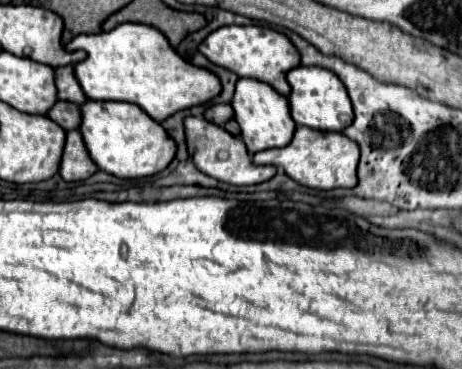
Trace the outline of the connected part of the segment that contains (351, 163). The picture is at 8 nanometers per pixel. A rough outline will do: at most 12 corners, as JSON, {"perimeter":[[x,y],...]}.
{"perimeter":[[297,127],[281,149],[253,155],[311,189],[357,185],[359,145]]}

